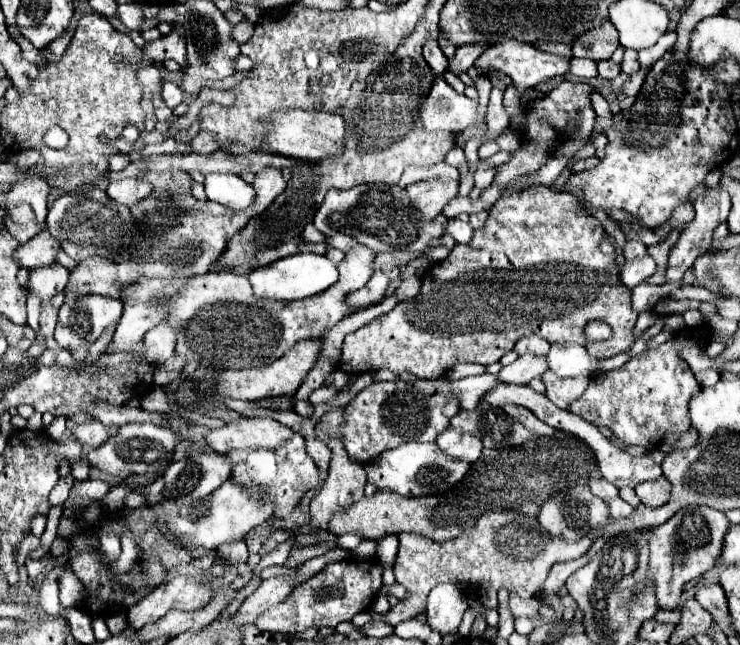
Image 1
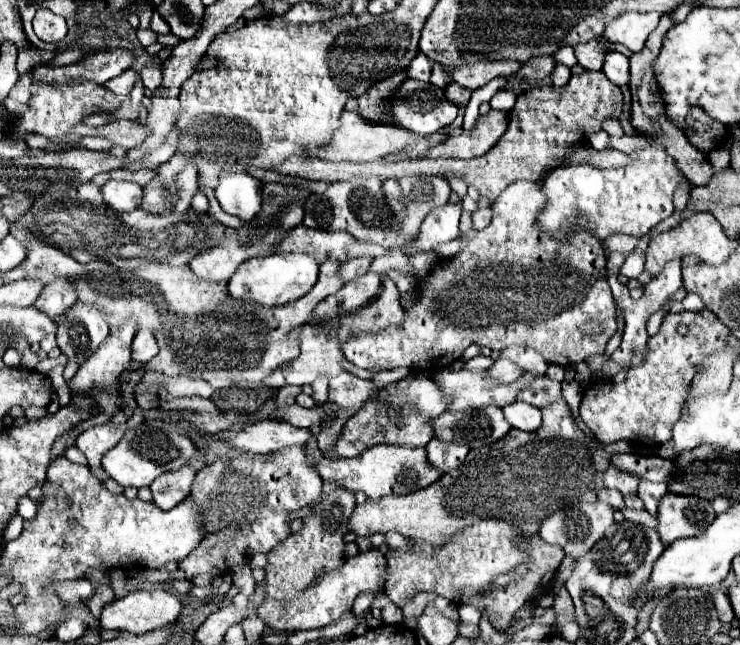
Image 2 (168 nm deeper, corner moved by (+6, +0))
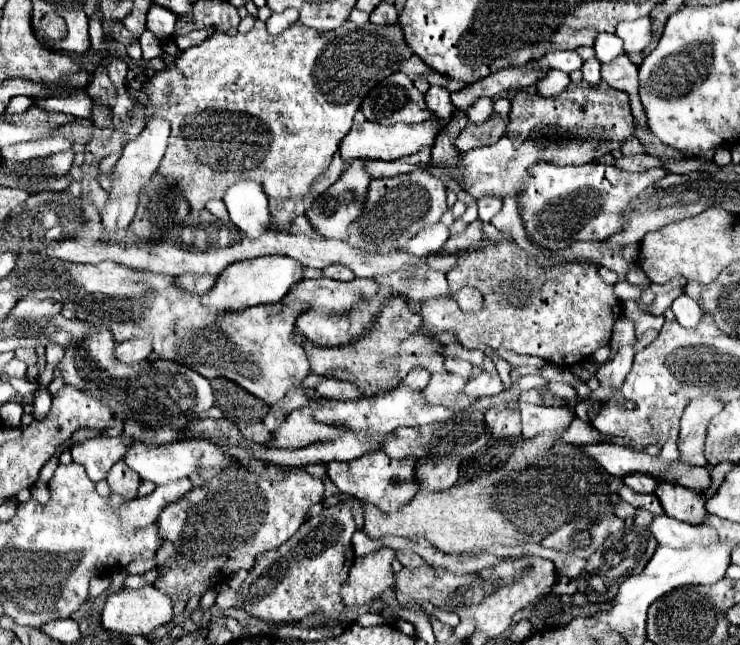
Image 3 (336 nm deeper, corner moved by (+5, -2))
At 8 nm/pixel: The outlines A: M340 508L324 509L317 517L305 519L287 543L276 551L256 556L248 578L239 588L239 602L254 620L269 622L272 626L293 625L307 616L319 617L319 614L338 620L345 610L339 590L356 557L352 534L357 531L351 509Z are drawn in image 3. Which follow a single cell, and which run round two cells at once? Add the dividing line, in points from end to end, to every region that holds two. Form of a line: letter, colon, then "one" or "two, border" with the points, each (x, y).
A: one

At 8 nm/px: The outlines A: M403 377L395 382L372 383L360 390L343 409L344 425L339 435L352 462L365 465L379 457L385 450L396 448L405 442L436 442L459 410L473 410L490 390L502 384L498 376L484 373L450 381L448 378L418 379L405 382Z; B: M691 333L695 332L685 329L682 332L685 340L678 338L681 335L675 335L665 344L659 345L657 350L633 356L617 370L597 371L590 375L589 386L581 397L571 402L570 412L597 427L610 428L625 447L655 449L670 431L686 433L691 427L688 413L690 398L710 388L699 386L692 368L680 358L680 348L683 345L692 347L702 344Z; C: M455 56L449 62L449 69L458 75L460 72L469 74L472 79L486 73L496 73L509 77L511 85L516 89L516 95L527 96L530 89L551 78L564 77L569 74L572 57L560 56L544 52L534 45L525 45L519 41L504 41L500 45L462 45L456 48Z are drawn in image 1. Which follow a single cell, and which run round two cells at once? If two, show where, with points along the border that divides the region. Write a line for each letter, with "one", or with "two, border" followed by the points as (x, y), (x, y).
A: two, border (452, 381), (451, 387), (457, 397), (460, 408)
B: one
C: two, border (489, 46), (476, 59), (466, 72)

